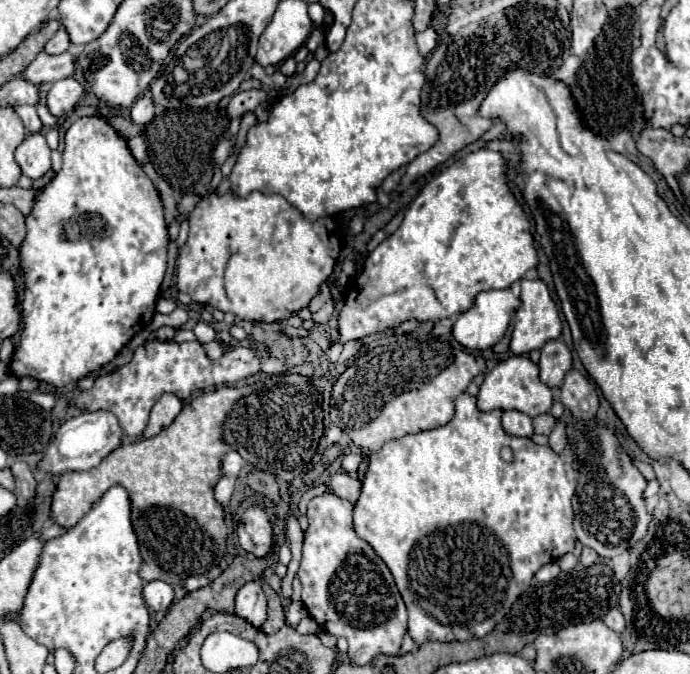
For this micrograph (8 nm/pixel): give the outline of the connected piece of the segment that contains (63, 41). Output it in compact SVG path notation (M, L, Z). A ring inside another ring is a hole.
M59 27L59 31L53 35L53 39L45 45L45 53L59 55L59 53L67 51L69 45L71 45L71 39L67 39L67 31L65 31L65 27Z

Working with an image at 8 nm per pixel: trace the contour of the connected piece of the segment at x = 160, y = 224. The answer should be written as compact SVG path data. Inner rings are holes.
M83 117L67 129L67 133L65 133L65 151L63 151L63 167L45 185L45 189L39 193L39 197L35 201L35 207L25 221L27 221L27 237L23 241L23 247L19 249L21 259L23 259L23 267L25 267L25 295L23 295L23 303L21 303L21 307L23 307L23 329L21 329L21 347L13 351L9 369L15 377L31 375L31 377L35 377L39 381L45 381L49 385L63 387L71 381L83 379L91 371L97 371L103 365L107 365L109 361L113 361L115 355L131 341L131 337L137 335L139 331L143 331L151 323L151 319L155 315L155 305L157 305L157 299L159 299L157 295L159 295L159 289L161 289L161 283L163 283L163 277L165 277L165 271L167 271L169 233L167 233L167 225L165 225L165 217L163 217L163 203L161 203L157 187L145 175L139 161L131 155L131 151L127 147L127 141L115 129L111 129L101 117Z

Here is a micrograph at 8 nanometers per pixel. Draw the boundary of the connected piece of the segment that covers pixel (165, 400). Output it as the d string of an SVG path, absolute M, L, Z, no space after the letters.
M169 393L163 395L163 397L155 403L155 407L153 407L153 411L151 411L149 425L147 425L145 433L143 433L143 437L155 437L155 435L161 433L165 427L169 427L169 425L173 423L173 419L179 415L181 407L183 407L183 403L181 403L175 395L169 395Z

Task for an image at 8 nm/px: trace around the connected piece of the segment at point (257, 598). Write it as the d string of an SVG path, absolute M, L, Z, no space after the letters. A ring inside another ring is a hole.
M245 583L235 597L235 615L249 621L253 627L261 629L267 621L267 599L259 583Z

